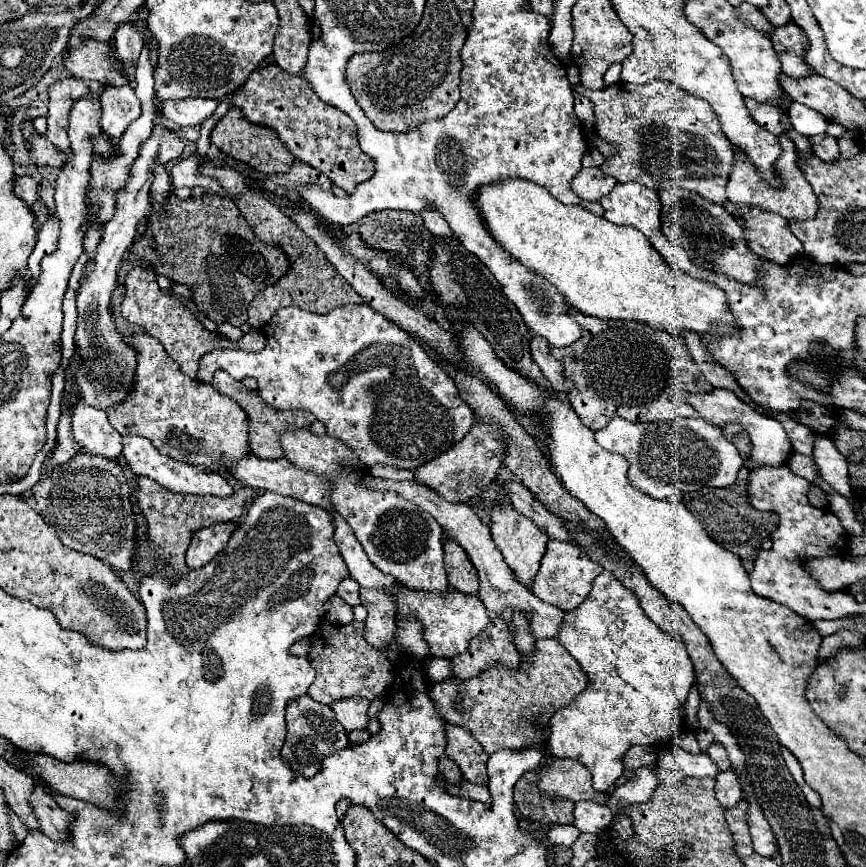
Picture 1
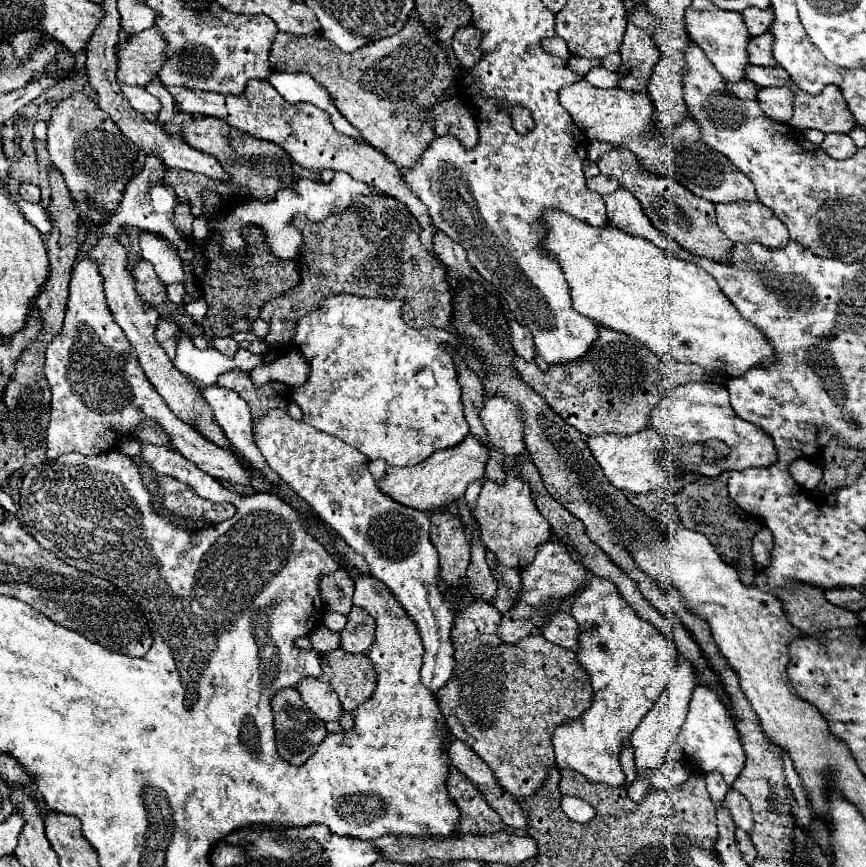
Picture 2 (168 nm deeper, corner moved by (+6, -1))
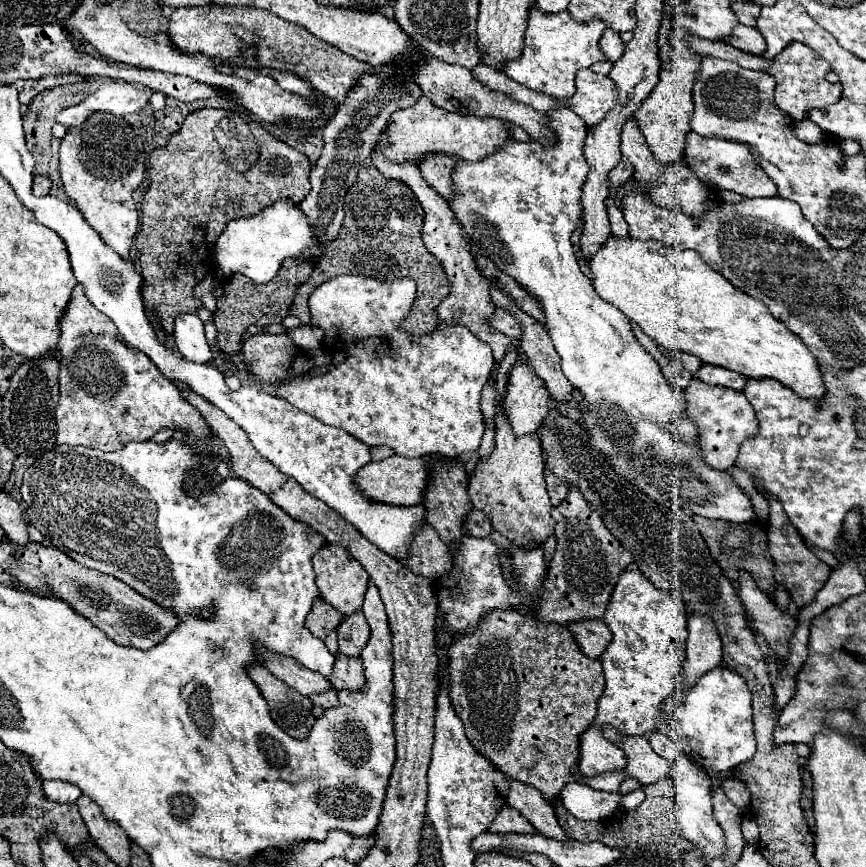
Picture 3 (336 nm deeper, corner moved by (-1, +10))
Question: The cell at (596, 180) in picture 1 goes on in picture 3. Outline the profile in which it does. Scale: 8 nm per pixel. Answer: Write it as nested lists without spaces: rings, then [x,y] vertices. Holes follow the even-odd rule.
[[[620,160],[620,162],[610,170],[608,178],[610,178],[610,184],[618,188],[618,186],[626,184],[626,182],[632,178],[632,174],[634,174],[632,164],[630,164],[630,162],[626,162],[626,160]]]

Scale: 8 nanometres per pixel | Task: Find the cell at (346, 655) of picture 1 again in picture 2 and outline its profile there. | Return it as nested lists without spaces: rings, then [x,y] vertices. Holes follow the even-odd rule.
[[[335,649],[331,653],[321,655],[321,667],[323,667],[321,681],[329,683],[335,689],[335,693],[339,695],[343,711],[353,711],[363,701],[367,701],[369,695],[373,695],[373,687],[375,687],[375,683],[373,683],[373,667],[369,667],[369,657],[365,653],[349,655],[349,653],[341,651],[341,649]]]

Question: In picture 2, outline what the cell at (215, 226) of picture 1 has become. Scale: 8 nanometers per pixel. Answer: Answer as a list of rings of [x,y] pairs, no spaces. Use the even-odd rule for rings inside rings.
[[[247,227],[245,239],[249,245],[249,253],[243,259],[225,259],[221,255],[219,235],[215,231],[211,231],[203,241],[189,239],[189,245],[195,251],[193,259],[195,283],[207,299],[207,315],[203,321],[203,331],[207,339],[231,337],[239,331],[251,331],[253,321],[261,313],[261,307],[267,301],[281,297],[285,291],[293,289],[301,279],[299,267],[295,263],[273,259],[273,255],[269,255],[261,231],[257,231],[255,227]],[[251,281],[255,281],[255,287],[251,285]]]

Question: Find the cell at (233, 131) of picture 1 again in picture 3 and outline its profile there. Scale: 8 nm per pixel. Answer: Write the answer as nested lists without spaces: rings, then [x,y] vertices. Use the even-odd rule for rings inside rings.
[[[202,108],[194,110],[186,116],[182,128],[170,138],[170,142],[164,148],[156,148],[150,152],[150,188],[142,200],[142,226],[136,236],[136,248],[140,252],[138,262],[142,268],[144,278],[144,302],[152,312],[158,314],[160,326],[172,334],[174,318],[182,312],[196,312],[202,302],[194,298],[192,288],[200,278],[204,278],[210,270],[208,256],[204,256],[218,234],[224,230],[224,224],[228,220],[240,218],[240,216],[254,216],[256,212],[264,210],[266,206],[278,202],[278,200],[294,200],[302,202],[302,198],[310,192],[310,162],[308,158],[290,148],[280,138],[266,132],[260,122],[250,116],[248,112],[240,110],[218,110],[218,108]],[[220,144],[230,146],[232,156],[236,162],[242,162],[248,172],[240,176],[240,172],[232,172],[228,164],[224,164],[224,152],[220,152]],[[206,238],[206,240],[202,240]],[[192,246],[198,246],[198,256],[192,256]]]

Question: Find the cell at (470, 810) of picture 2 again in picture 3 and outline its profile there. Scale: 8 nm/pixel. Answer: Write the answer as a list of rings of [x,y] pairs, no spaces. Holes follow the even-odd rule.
[[[504,804],[504,808],[500,808],[500,812],[496,812],[496,820],[492,820],[490,832],[496,834],[504,834],[504,832],[518,832],[518,834],[526,834],[526,832],[536,832],[534,826],[522,818],[522,814],[518,810],[514,810],[512,806]]]

